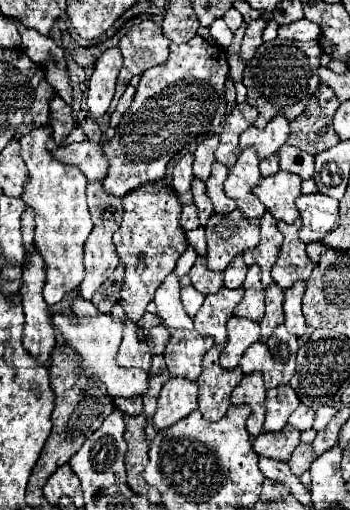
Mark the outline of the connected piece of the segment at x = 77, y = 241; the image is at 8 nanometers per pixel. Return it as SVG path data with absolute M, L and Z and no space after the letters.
M36 128L20 140L20 156L28 166L28 180L24 184L22 200L34 212L34 248L40 252L46 264L44 300L48 304L60 302L70 290L84 280L82 248L92 228L90 210L86 204L86 176L78 168L62 166L52 158L46 148L46 140L52 134L50 128Z

